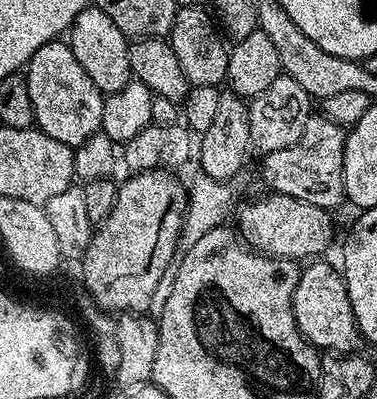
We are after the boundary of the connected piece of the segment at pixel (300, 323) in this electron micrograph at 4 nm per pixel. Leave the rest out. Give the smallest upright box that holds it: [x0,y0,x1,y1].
[293,261,359,353]

